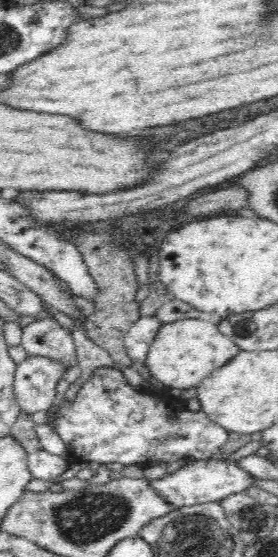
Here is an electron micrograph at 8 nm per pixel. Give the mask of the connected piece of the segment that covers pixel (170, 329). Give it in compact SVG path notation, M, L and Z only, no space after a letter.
M209 317L206 319L181 319L164 323L155 336L155 341L146 355L146 366L150 375L155 376L168 389L189 389L197 387L215 369L231 361L240 349L235 342L221 333Z

